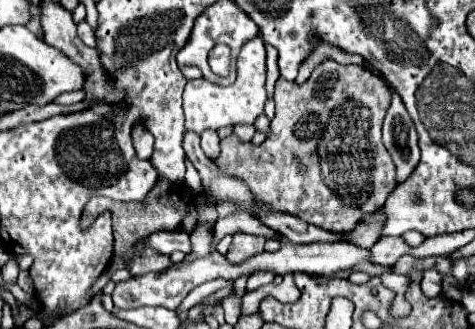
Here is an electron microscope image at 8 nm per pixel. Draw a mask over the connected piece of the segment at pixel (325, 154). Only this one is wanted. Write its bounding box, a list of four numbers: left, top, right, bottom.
[214,61,394,231]

